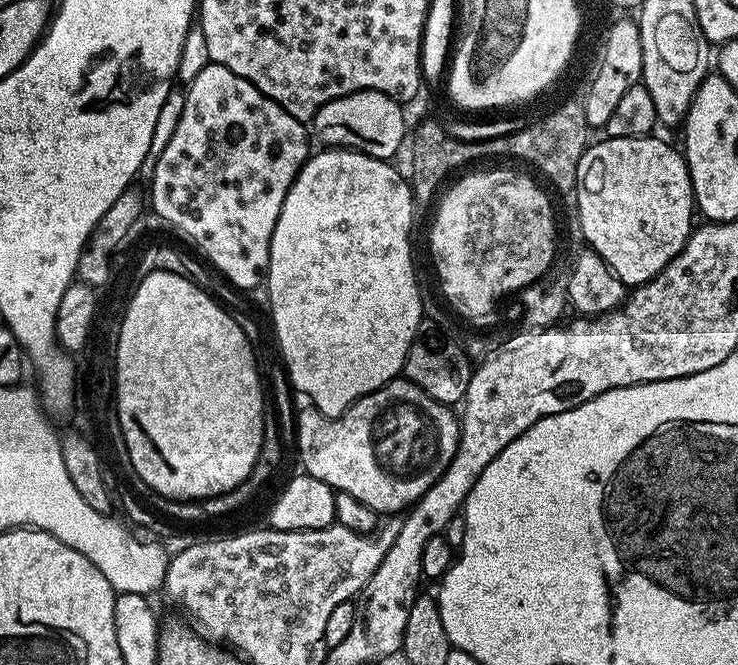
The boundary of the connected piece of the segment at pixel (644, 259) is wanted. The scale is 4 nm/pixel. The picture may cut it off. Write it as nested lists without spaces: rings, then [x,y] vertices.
[[[656,134],[603,139],[597,144],[589,143],[577,164],[575,206],[582,240],[591,251],[601,256],[609,270],[626,286],[645,284],[657,276],[692,237],[694,201],[688,164],[679,147],[671,148]]]

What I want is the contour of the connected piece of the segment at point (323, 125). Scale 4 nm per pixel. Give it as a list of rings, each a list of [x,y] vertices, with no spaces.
[[[362,90],[361,92],[351,92],[350,94],[346,94],[342,98],[334,98],[330,102],[326,102],[325,104],[323,104],[314,114],[314,118],[310,121],[310,128],[314,133],[315,139],[317,136],[317,138],[321,140],[321,145],[327,146],[329,148],[350,148],[354,152],[361,152],[362,154],[373,156],[374,158],[378,158],[379,160],[391,161],[393,159],[392,155],[394,155],[395,152],[403,146],[403,144],[405,147],[406,133],[409,131],[408,124],[406,121],[404,121],[404,112],[400,108],[403,108],[401,101],[390,98],[389,96],[387,96],[386,94],[382,94],[378,90]]]

